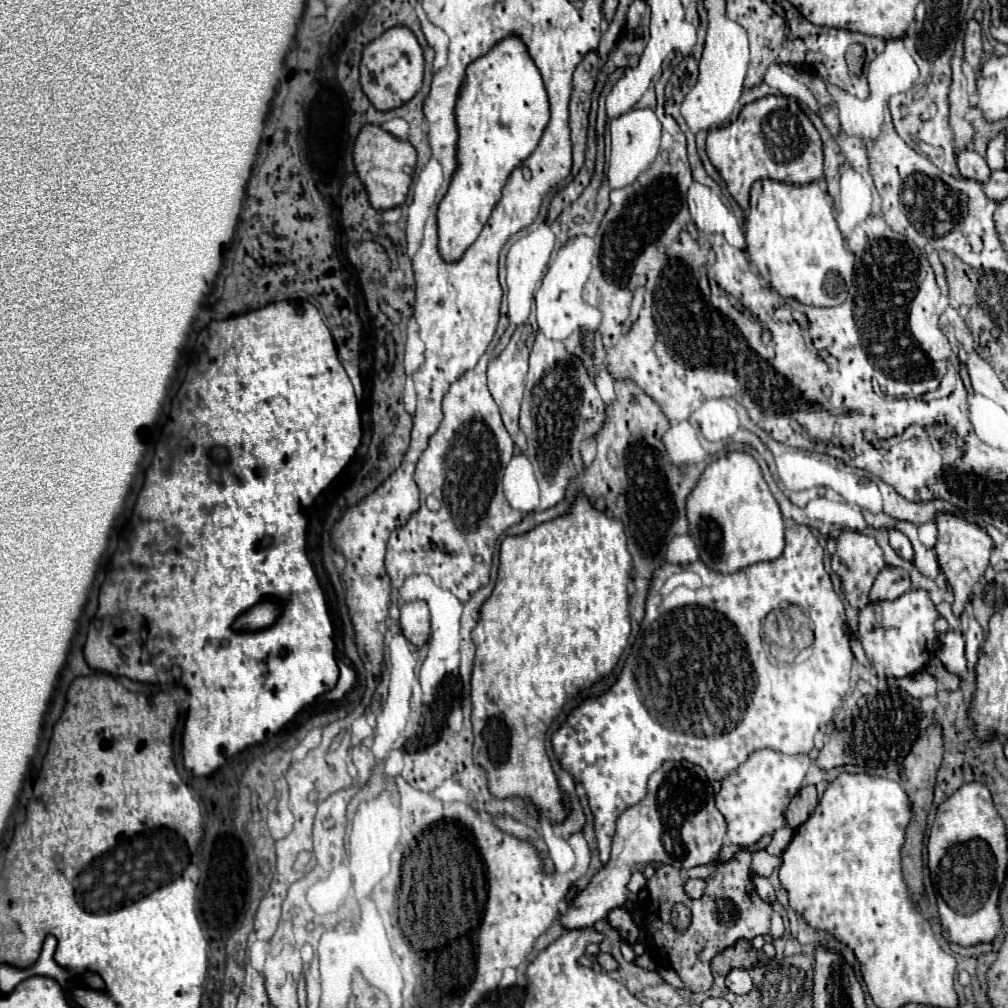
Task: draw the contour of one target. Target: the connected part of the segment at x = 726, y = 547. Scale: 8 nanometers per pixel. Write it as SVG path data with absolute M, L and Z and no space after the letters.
M732 451L706 467L686 501L686 511L700 561L712 571L734 573L760 561L772 561L784 551L780 507L762 479L758 463L742 451Z

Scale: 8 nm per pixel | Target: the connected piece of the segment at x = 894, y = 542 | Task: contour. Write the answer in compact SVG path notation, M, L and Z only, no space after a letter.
M894 529L890 531L890 545L892 545L892 549L896 551L898 557L902 557L902 559L914 557L914 549L912 549L910 539L906 535L902 535L900 531L894 531Z

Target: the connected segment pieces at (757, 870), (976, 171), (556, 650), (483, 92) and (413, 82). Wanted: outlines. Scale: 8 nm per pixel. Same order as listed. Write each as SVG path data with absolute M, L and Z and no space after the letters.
M765 849L753 853L752 872L756 876L768 878L773 870L780 866L781 859L779 857L770 855Z
M960 151L956 163L960 174L967 179L986 183L986 179L991 175L985 158L974 151Z
M580 495L568 515L562 515L558 519L552 519L548 523L538 525L536 529L528 531L526 535L520 537L506 537L500 547L500 567L498 567L498 581L488 597L488 601L482 605L480 611L480 621L472 631L472 641L476 645L476 661L474 661L474 671L471 675L470 697L472 701L472 727L474 730L474 763L478 763L488 777L488 789L494 797L498 799L524 799L530 805L534 805L542 817L546 817L550 823L562 823L566 815L570 813L566 805L566 795L560 791L560 783L556 773L552 771L544 741L546 741L546 731L552 725L552 721L560 715L562 707L574 699L578 693L584 689L592 687L594 683L606 679L616 663L622 657L622 651L628 645L630 637L630 617L628 617L628 579L632 573L632 557L626 549L626 535L624 535L624 525L610 517L608 513L600 513L584 495Z
M510 35L502 39L490 53L482 55L468 67L466 81L456 105L456 121L460 131L458 169L452 177L446 197L438 205L438 237L440 237L438 247L440 247L440 255L446 261L458 261L462 253L476 241L476 237L480 235L482 227L486 225L492 209L500 199L500 193L508 175L536 149L548 119L550 119L548 95L546 95L540 71L536 69L524 43L518 37Z
M392 27L364 47L360 63L360 83L366 97L378 111L390 111L410 101L422 87L424 53L416 35L408 27Z

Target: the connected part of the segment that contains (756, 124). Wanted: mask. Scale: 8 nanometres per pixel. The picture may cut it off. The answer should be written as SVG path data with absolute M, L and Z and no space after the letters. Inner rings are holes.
M784 95L762 97L748 103L736 121L720 129L710 129L706 153L742 211L748 209L752 183L760 179L774 179L790 185L808 185L824 179L820 133L800 109L798 101Z

